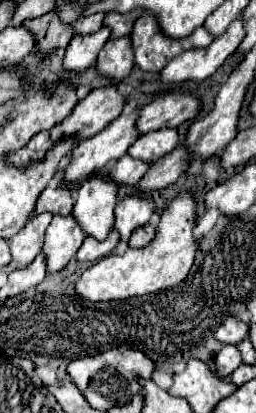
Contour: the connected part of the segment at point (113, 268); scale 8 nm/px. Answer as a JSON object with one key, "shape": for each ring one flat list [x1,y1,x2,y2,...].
{"shape":[[181,193,171,201,171,205,163,211,157,235,151,245,145,249,127,249,125,255,109,255,89,267,79,281,75,283,77,295,85,301,119,301,135,295,155,293,175,283,183,281,193,265,193,257,197,251,197,241,193,239,195,227,195,201,189,193]]}

